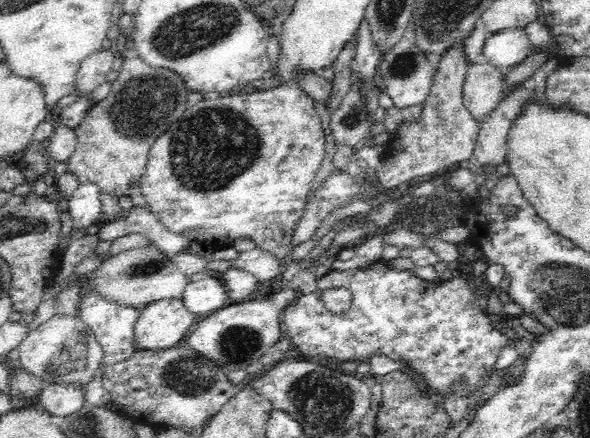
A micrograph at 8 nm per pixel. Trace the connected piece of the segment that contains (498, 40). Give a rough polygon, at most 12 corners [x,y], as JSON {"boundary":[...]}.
{"boundary":[[525,29],[488,35],[481,49],[505,70],[534,53]]}

